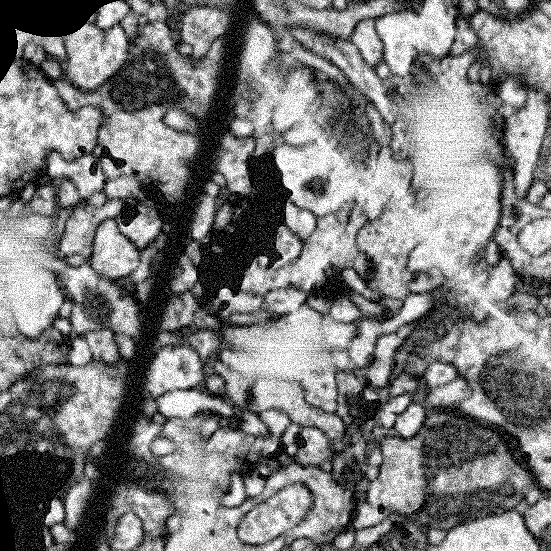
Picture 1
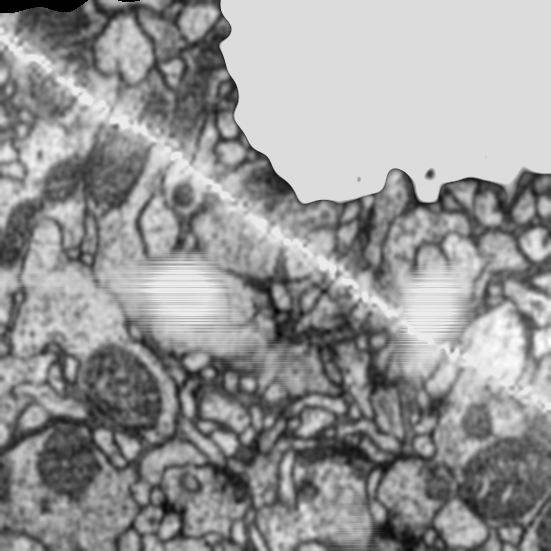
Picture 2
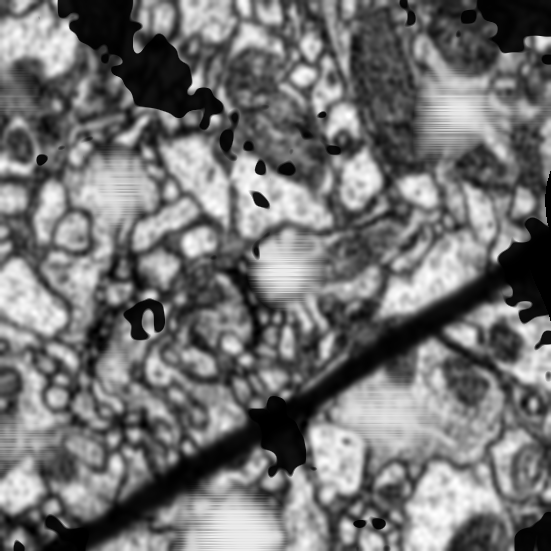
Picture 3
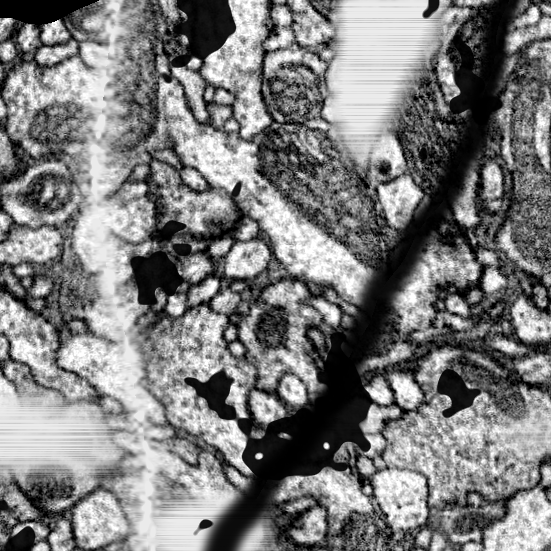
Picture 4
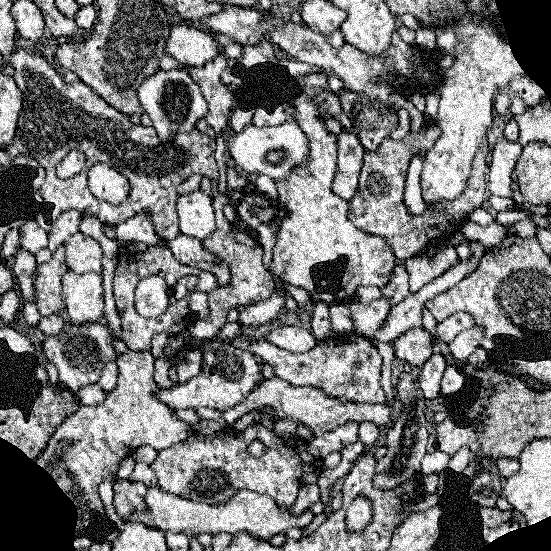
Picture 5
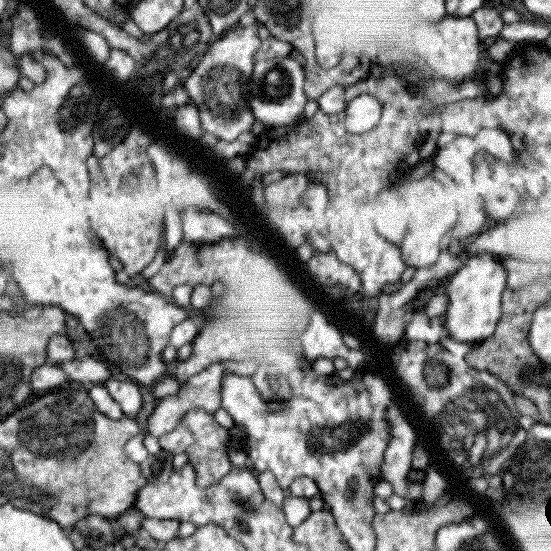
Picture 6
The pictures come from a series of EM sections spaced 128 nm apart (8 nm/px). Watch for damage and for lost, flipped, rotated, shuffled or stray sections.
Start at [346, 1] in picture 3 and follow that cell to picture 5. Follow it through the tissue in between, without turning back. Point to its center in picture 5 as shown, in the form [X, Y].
[319, 13]

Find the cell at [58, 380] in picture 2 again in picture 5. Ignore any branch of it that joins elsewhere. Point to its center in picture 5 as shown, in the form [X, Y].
[455, 323]

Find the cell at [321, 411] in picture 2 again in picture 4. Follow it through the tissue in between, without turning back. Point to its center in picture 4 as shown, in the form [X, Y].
[269, 413]

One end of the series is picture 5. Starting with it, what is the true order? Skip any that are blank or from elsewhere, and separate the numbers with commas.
5, 1, 6, 2, 3, 4

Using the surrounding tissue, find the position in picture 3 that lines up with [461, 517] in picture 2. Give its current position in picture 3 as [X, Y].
[18, 480]

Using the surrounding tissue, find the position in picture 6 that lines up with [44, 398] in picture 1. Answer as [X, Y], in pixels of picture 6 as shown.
[459, 377]

